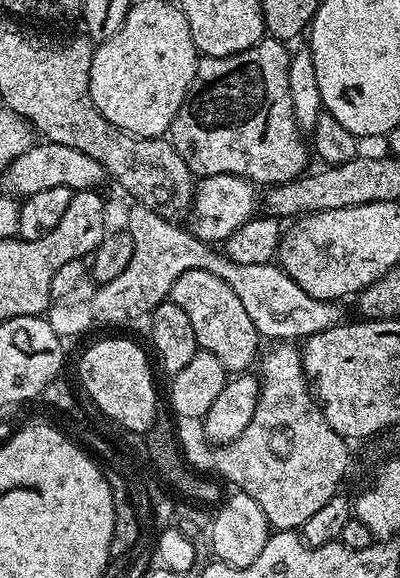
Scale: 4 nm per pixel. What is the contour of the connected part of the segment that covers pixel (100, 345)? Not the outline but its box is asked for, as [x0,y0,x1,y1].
[78,337,160,429]

